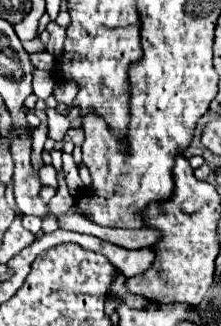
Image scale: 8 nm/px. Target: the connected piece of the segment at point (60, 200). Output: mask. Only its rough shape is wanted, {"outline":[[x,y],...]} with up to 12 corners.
{"outline":[[57,173],[58,192],[48,202],[56,216],[62,216],[70,204],[72,194],[66,188],[65,175]]}

